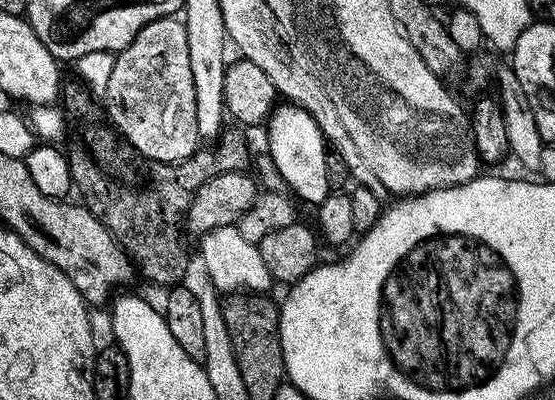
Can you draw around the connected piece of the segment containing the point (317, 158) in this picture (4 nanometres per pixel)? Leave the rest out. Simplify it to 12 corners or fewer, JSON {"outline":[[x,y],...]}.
{"outline":[[298,104],[267,121],[275,170],[298,201],[331,193],[325,136]]}

